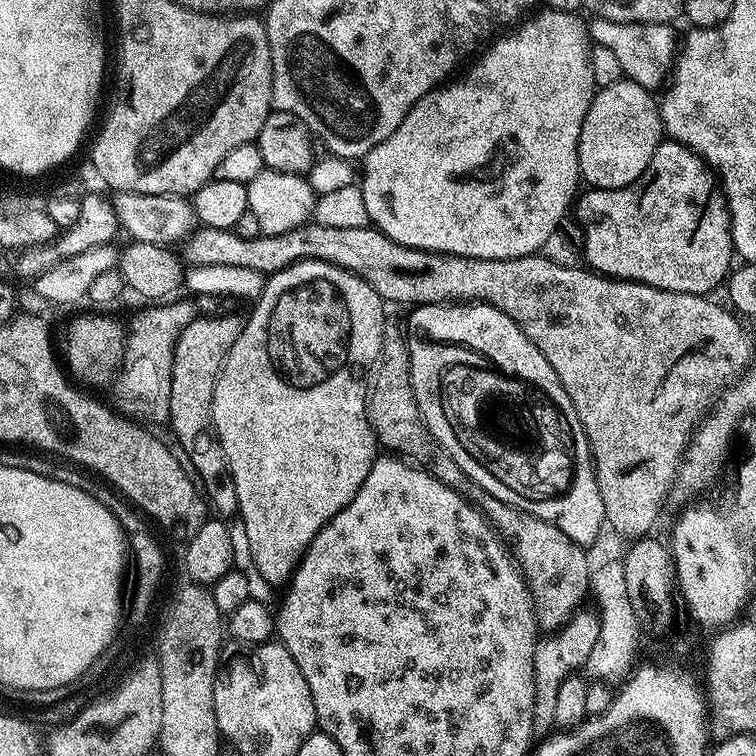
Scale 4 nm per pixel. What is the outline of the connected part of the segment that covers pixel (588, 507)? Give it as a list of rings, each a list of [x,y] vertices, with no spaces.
[[[449,302],[446,304],[418,304],[406,316],[409,324],[420,324],[424,332],[432,332],[432,336],[441,339],[456,340],[456,343],[471,345],[480,349],[482,358],[493,363],[495,371],[511,376],[513,380],[531,386],[537,393],[543,394],[551,403],[555,404],[560,415],[564,417],[569,432],[576,437],[577,455],[579,456],[579,472],[575,489],[567,499],[560,503],[559,511],[554,516],[555,523],[560,525],[562,534],[581,546],[589,546],[598,537],[598,530],[604,521],[604,507],[602,494],[598,494],[598,478],[596,468],[592,465],[592,451],[590,442],[586,438],[586,430],[582,426],[582,418],[578,418],[578,410],[574,410],[574,402],[570,402],[570,394],[562,386],[558,374],[554,374],[554,366],[546,362],[546,354],[526,338],[526,334],[502,310],[493,304],[485,302]]]

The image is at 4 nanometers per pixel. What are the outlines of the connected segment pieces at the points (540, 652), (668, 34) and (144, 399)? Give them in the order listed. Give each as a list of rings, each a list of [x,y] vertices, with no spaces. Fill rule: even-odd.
[[[577,610],[556,631],[541,635],[537,639],[534,650],[534,692],[536,694],[534,729],[537,733],[548,734],[553,731],[556,724],[554,705],[558,698],[558,690],[568,676],[585,667],[587,658],[590,657],[590,650],[597,643],[600,617],[595,611],[584,611]]]
[[[599,18],[591,22],[593,24],[587,25],[591,43],[611,50],[618,57],[618,62],[622,62],[622,70],[627,79],[638,82],[638,86],[649,90],[656,90],[656,87],[659,89],[665,83],[678,51],[678,36],[676,40],[675,34],[672,33],[672,24],[635,24]]]
[[[169,299],[167,302],[158,302],[153,306],[146,306],[142,312],[138,313],[126,328],[126,339],[124,342],[124,358],[127,363],[121,367],[114,383],[111,385],[112,396],[116,399],[117,411],[121,415],[135,420],[137,424],[145,426],[156,426],[152,424],[168,424],[170,414],[170,382],[172,381],[172,367],[174,366],[174,356],[176,350],[176,340],[180,337],[180,332],[190,322],[198,319],[198,311],[188,300]]]

